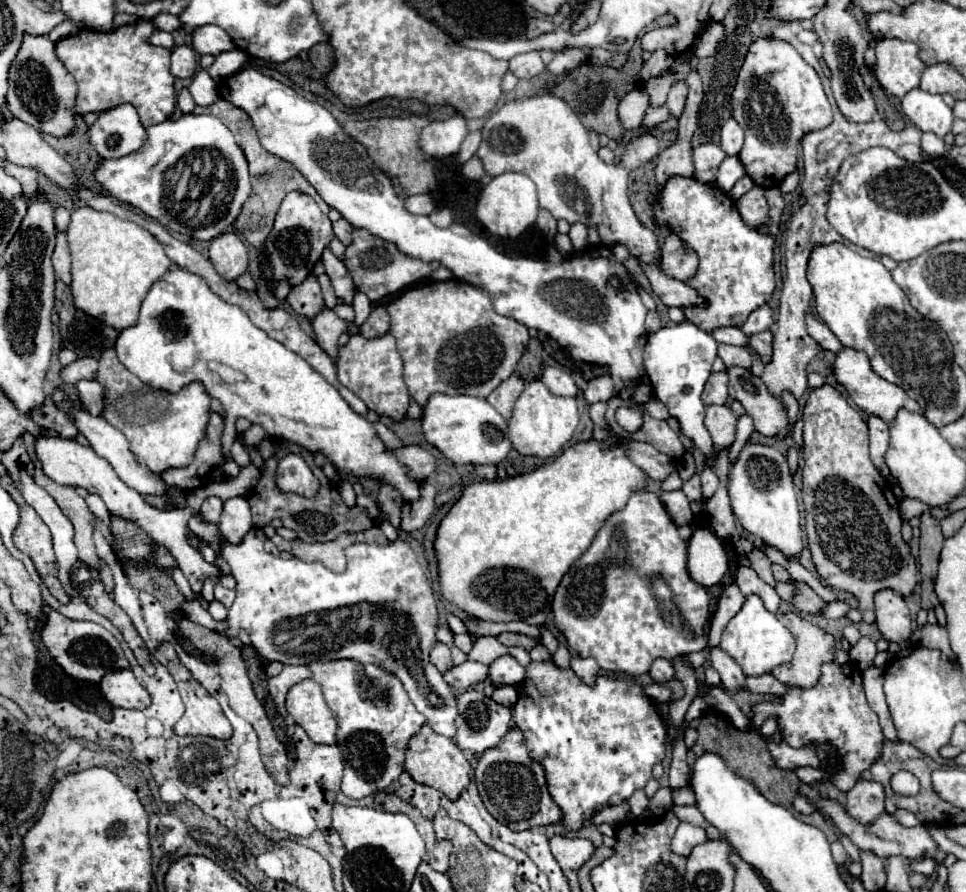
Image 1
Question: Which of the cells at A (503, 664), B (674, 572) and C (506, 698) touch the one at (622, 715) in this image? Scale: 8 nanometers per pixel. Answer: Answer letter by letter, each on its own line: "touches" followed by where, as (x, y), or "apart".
A: touches (524, 675)
B: touches (618, 673)
C: touches (517, 700)

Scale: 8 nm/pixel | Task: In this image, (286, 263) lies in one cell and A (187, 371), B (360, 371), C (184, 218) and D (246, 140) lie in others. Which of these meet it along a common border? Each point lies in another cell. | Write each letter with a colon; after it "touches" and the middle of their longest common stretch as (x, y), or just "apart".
A: apart
B: apart
C: apart
D: touches (278, 210)

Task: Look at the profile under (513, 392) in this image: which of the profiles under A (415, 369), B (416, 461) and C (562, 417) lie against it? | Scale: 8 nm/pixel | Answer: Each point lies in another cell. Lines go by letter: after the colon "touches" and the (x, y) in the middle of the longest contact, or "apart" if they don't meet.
A: touches (497, 385)
B: apart
C: touches (515, 401)

